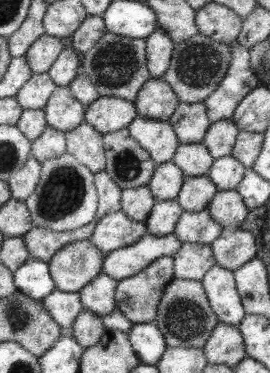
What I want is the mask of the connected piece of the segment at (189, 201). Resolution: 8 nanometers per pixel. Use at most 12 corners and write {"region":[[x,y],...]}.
{"region":[[185,176],[175,200],[183,211],[207,209],[217,186]]}

